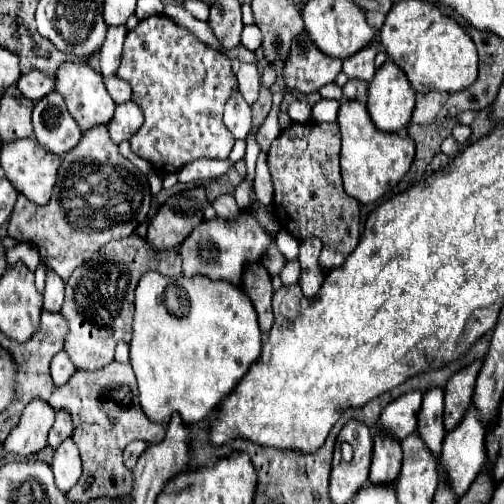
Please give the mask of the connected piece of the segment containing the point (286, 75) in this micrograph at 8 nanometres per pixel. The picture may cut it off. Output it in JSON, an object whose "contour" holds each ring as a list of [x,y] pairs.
{"contour":[[[307,31],[291,41],[291,51],[283,67],[283,79],[289,89],[299,93],[319,91],[323,85],[333,83],[339,71],[341,61],[319,51]]]}

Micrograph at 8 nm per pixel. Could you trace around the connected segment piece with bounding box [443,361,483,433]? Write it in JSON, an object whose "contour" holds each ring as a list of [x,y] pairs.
{"contour":[[[473,361],[469,367],[461,369],[459,373],[455,373],[449,383],[445,385],[445,415],[443,415],[443,425],[445,431],[453,431],[463,415],[467,413],[469,405],[471,405],[471,395],[473,395],[473,387],[475,387],[475,379],[477,373],[481,369],[483,361]]]}

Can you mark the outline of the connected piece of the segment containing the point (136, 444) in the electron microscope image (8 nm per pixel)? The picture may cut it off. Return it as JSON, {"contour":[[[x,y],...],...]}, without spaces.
{"contour":[[[133,441],[133,443],[129,443],[129,445],[125,447],[125,465],[127,465],[129,469],[133,469],[135,463],[137,463],[137,459],[139,459],[139,455],[141,455],[145,449],[147,449],[147,445],[145,445],[143,441]]]}

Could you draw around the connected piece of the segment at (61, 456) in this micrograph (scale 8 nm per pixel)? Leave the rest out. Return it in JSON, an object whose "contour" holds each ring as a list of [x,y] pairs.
{"contour":[[[65,439],[57,447],[51,469],[53,469],[53,475],[55,475],[55,485],[63,493],[67,493],[79,481],[81,457],[79,457],[79,449],[75,447],[73,439]]]}

